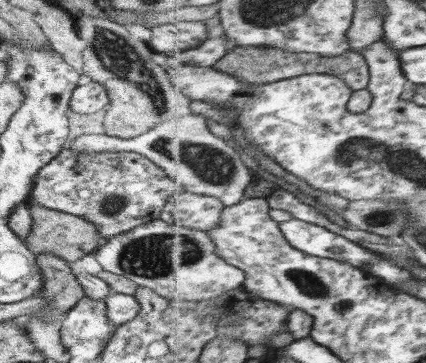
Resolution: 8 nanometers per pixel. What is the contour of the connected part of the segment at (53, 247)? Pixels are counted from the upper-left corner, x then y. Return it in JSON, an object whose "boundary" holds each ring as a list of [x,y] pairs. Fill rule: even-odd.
{"boundary":[[[37,204],[28,206],[28,209],[32,217],[32,226],[29,233],[22,236],[21,239],[29,248],[29,251],[32,251],[35,255],[52,253],[70,263],[95,250],[95,246],[99,244],[99,241],[102,241],[96,227],[80,216],[50,210]]]}

